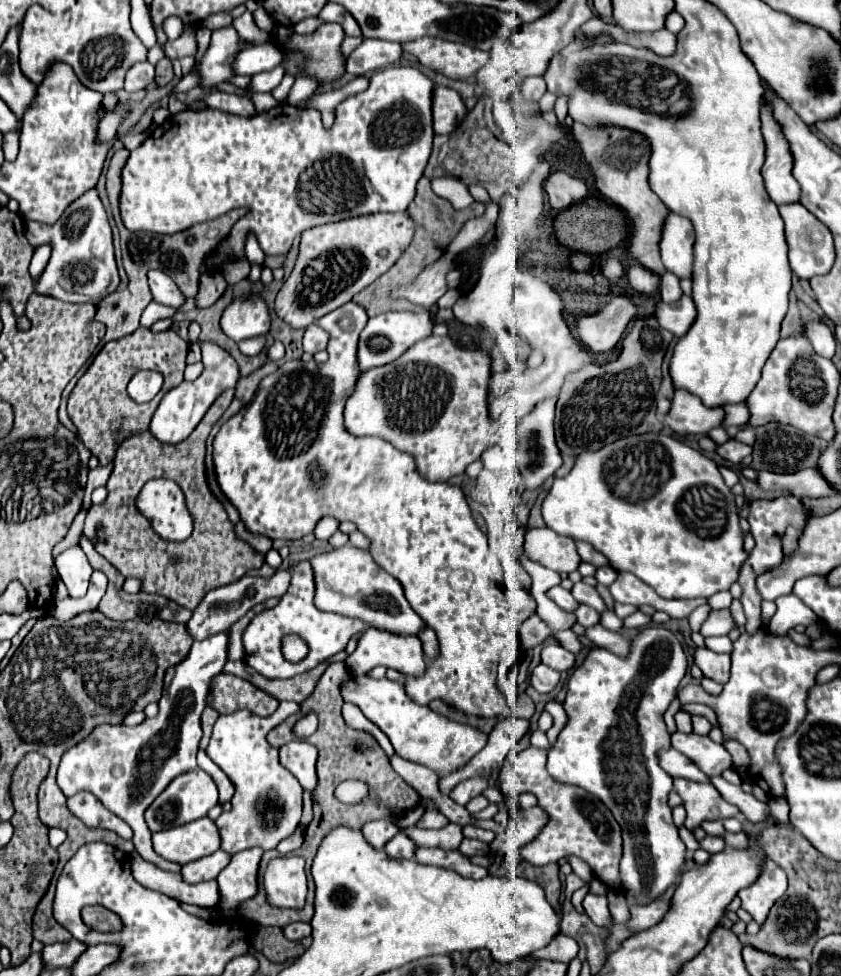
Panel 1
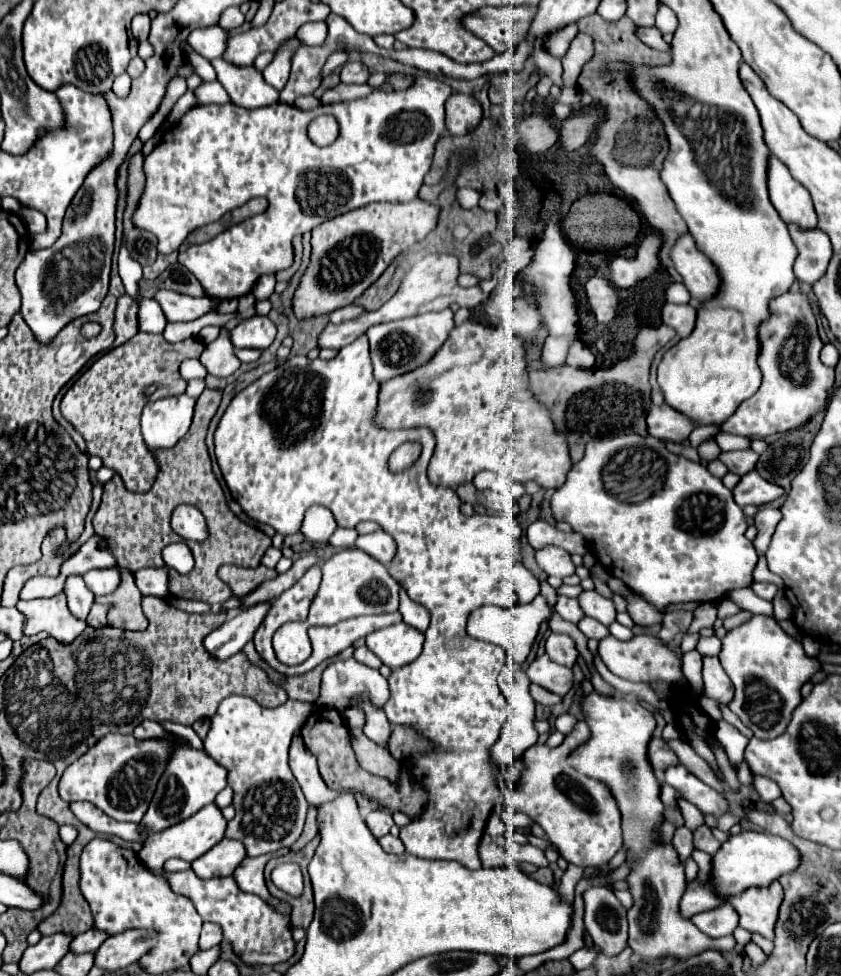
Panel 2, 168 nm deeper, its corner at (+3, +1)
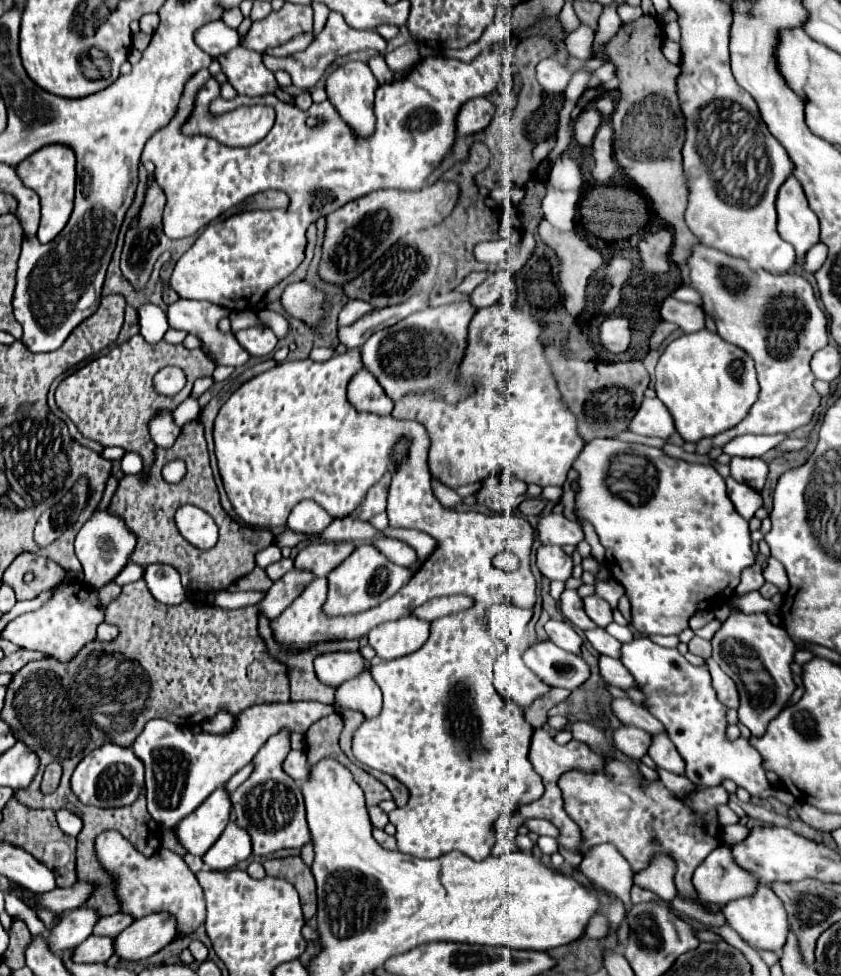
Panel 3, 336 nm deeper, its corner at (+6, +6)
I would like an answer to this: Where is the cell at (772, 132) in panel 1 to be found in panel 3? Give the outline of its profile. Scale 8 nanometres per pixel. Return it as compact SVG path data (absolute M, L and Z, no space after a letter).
M789 177L779 189L777 213L779 235L795 247L795 265L801 267L801 261L805 261L805 253L819 243L819 219L811 211L803 187L795 177Z

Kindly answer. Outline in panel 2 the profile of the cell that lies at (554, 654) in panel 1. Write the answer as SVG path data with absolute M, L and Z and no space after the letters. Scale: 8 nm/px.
M550 634L548 640L546 640L546 654L558 662L558 664L564 664L568 668L574 666L576 658L578 658L578 650L574 646L574 640L566 634Z

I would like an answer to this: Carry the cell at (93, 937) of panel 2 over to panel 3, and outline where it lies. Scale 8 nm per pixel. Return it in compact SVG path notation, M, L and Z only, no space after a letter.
M115 913L109 917L101 917L101 921L95 925L97 935L107 935L107 937L117 937L117 933L121 933L123 929L127 929L135 919L129 917L127 913Z

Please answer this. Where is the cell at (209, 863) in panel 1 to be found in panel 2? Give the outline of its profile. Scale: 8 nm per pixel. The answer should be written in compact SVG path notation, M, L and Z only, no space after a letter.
M224 838L204 856L192 862L192 870L200 878L214 878L214 876L230 876L234 868L246 858L244 844L238 840Z

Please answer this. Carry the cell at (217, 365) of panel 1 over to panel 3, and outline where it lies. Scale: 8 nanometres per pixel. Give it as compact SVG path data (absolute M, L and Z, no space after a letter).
M157 413L153 417L153 421L149 423L149 431L151 431L151 439L157 447L163 447L163 449L169 449L173 447L175 439L179 437L181 429L175 425L171 413Z

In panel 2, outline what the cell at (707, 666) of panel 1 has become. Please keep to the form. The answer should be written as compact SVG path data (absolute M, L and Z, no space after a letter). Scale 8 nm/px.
M704 656L704 694L722 704L728 704L732 700L734 688L718 656Z

